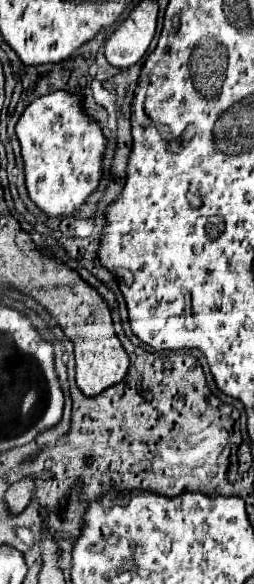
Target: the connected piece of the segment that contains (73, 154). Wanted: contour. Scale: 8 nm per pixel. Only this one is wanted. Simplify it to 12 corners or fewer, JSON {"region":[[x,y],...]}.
{"region":[[53,92],[17,122],[31,200],[67,218],[101,180],[103,132]]}

